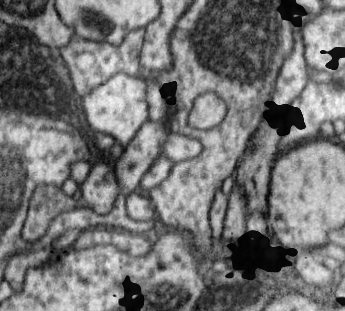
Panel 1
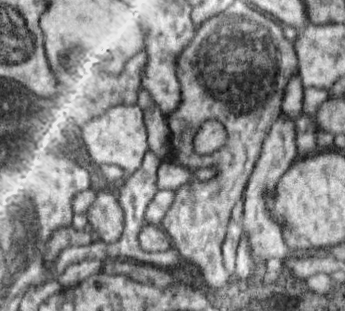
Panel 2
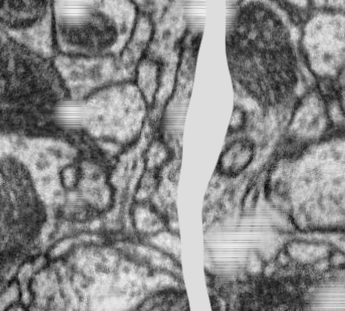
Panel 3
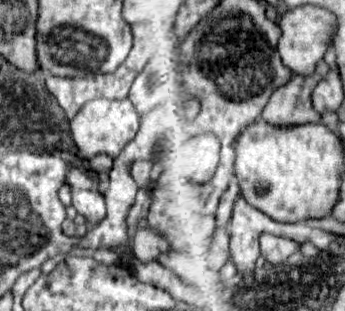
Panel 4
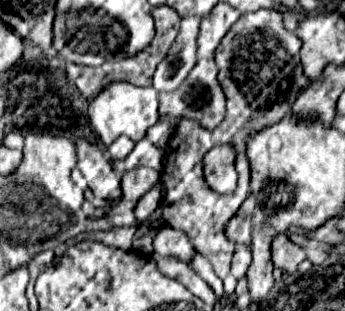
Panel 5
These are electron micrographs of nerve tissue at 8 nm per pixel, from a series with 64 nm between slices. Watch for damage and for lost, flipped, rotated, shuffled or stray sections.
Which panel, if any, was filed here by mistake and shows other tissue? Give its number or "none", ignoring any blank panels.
none

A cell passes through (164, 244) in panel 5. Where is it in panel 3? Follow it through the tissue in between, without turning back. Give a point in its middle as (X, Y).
(146, 221)

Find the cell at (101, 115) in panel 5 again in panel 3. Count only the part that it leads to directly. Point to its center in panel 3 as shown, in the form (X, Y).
(119, 114)

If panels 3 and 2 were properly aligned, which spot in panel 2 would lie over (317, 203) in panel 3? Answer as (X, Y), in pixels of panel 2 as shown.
(309, 217)

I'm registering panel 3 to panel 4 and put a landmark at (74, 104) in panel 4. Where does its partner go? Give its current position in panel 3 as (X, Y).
(77, 87)

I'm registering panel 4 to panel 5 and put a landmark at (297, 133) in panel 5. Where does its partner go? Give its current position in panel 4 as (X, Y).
(275, 125)

